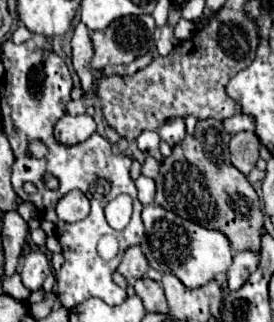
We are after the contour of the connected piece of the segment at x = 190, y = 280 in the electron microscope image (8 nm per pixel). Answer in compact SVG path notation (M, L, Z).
M156 203L142 209L142 223L146 227L146 241L140 245L140 249L146 255L150 267L160 273L176 275L188 289L202 287L228 271L232 263L232 249L224 233L180 219Z

